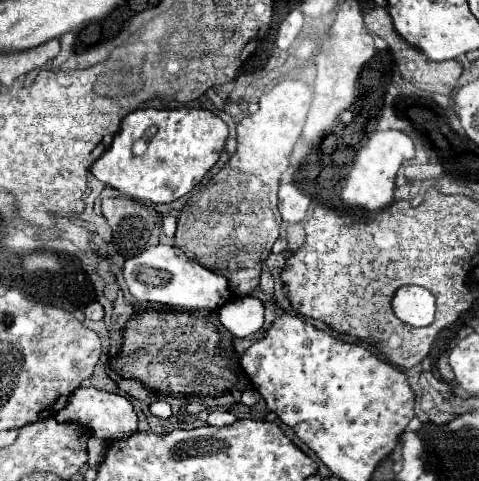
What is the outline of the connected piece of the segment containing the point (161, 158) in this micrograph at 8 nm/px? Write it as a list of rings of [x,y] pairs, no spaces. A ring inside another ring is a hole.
[[[136,109],[122,119],[120,131],[116,133],[112,145],[102,153],[102,157],[92,165],[92,175],[104,185],[118,189],[122,195],[150,201],[150,203],[172,203],[186,193],[190,193],[202,177],[216,165],[228,139],[228,125],[208,109]],[[150,127],[156,127],[156,151],[152,147],[152,137],[144,155],[136,157],[132,153],[134,141],[142,139]],[[170,133],[170,151],[160,145],[160,135]]]

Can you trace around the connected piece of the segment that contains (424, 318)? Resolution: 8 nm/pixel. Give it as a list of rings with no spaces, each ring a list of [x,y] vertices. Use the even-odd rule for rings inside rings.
[[[400,287],[394,295],[392,307],[396,317],[408,325],[428,325],[434,319],[434,297],[424,287]]]

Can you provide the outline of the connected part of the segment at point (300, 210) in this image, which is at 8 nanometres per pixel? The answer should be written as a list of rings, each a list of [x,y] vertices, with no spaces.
[[[292,183],[280,185],[278,191],[278,209],[284,223],[300,223],[306,215],[310,199],[302,195]]]

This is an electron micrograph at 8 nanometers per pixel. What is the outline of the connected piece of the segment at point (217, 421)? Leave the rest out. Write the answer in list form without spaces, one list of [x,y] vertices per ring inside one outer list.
[[[212,411],[208,415],[208,419],[206,419],[206,423],[212,425],[212,427],[226,427],[226,425],[230,425],[234,421],[236,421],[236,415],[230,413],[230,411]]]

